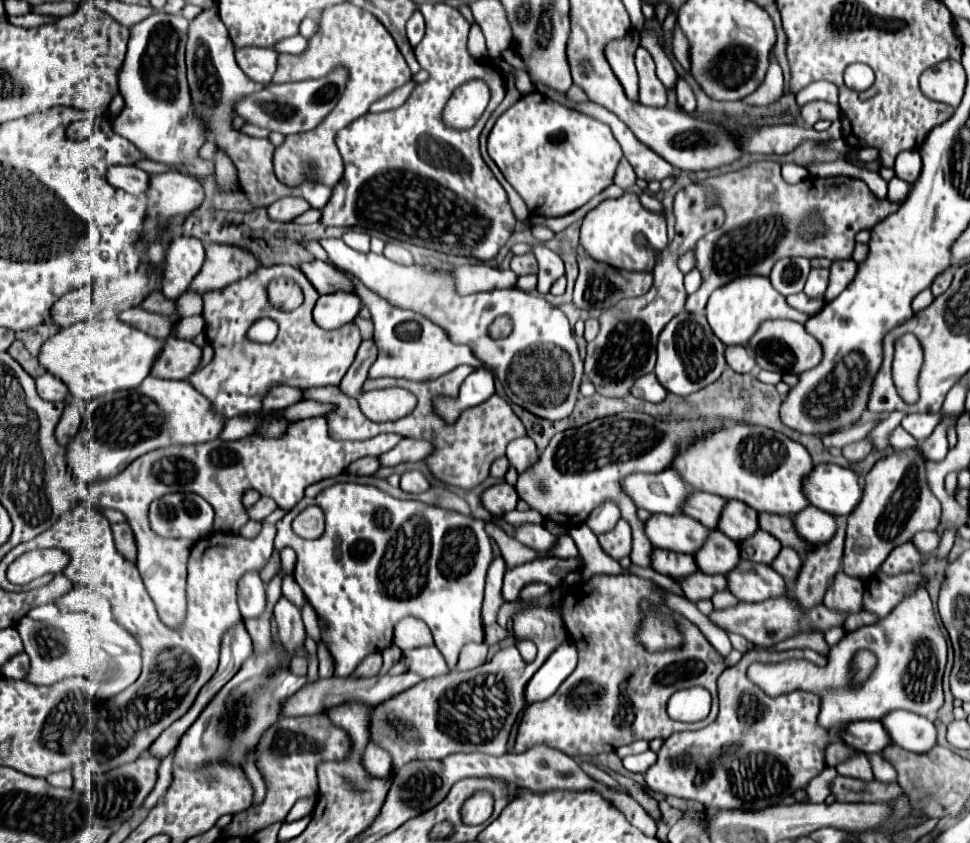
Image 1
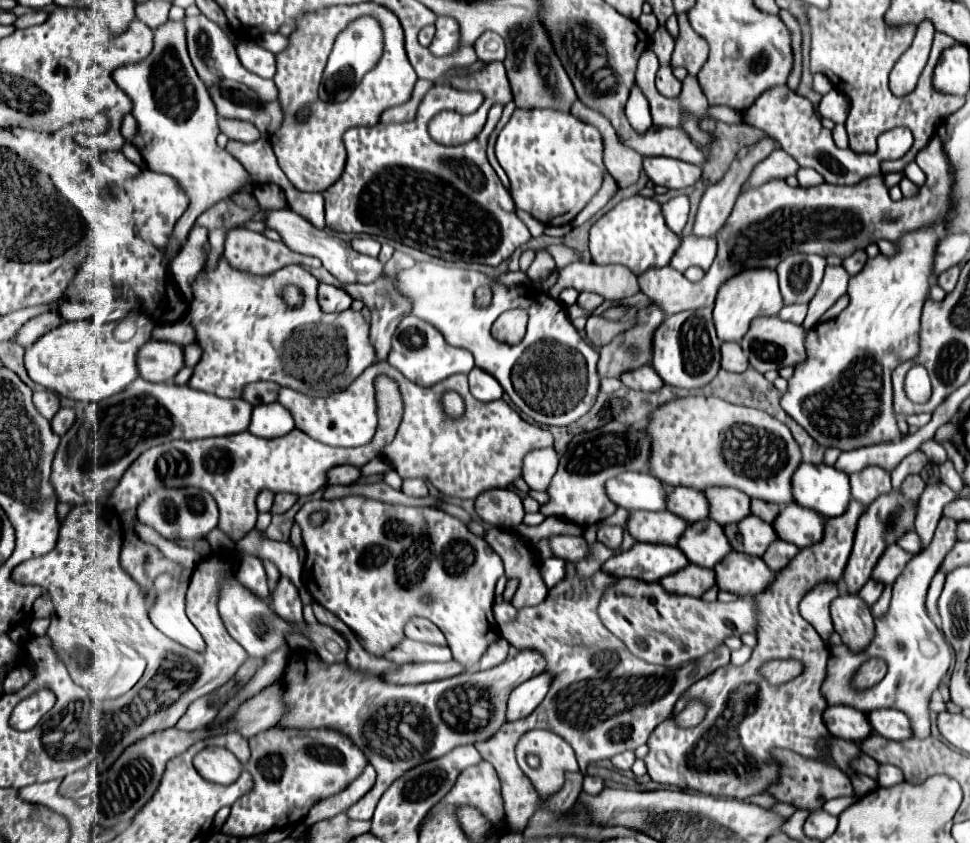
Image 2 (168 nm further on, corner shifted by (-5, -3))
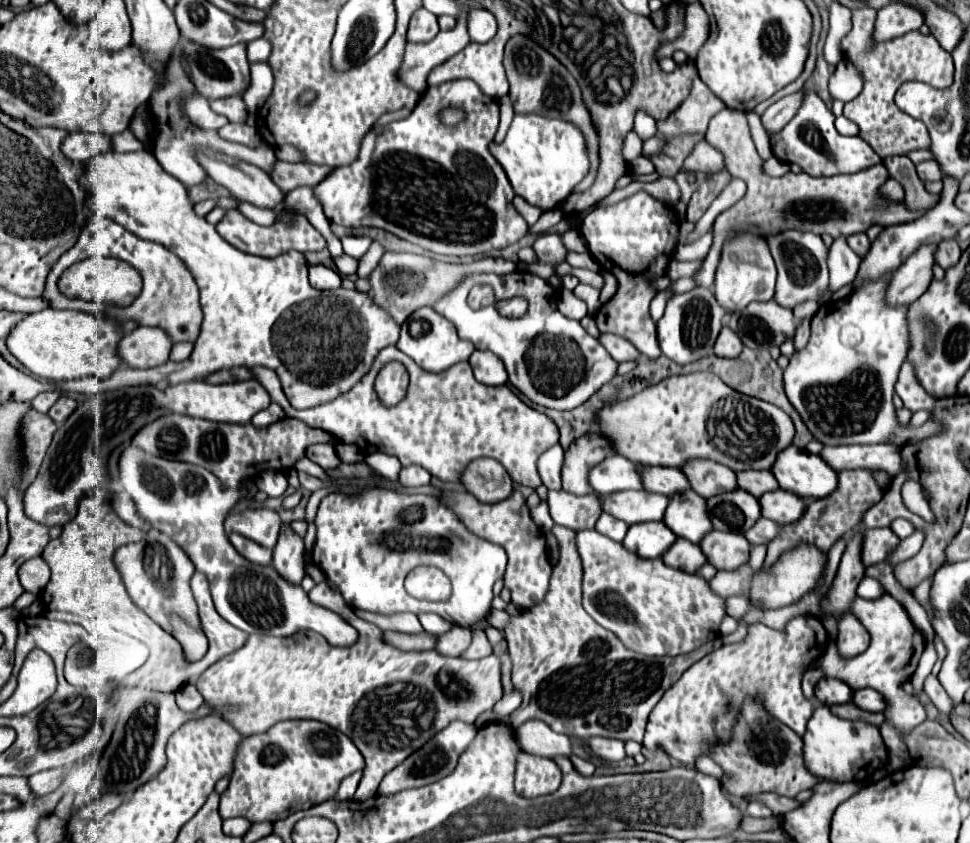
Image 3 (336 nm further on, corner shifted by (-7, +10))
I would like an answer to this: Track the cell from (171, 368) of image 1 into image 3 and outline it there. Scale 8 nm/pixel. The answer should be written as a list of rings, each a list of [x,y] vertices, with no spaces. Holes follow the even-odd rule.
[[[138,326],[130,334],[122,336],[118,354],[130,368],[154,368],[168,360],[172,342],[160,328]]]

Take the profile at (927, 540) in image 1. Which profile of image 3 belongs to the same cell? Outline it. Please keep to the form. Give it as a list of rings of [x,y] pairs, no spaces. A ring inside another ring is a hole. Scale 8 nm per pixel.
[[[898,518],[898,520],[894,520],[894,522],[890,524],[890,530],[892,530],[898,538],[906,538],[906,536],[910,536],[910,534],[914,532],[914,526],[912,526],[908,520]]]

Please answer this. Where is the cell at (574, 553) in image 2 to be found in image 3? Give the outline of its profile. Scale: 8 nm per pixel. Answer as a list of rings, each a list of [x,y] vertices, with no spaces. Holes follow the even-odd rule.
[[[596,530],[578,532],[576,542],[584,568],[582,606],[602,628],[622,638],[622,644],[626,644],[626,648],[644,656],[678,656],[688,654],[718,636],[720,622],[726,616],[724,600],[710,590],[704,578],[678,572],[676,568],[666,566],[660,558],[642,560],[642,556],[634,556],[634,552],[626,550],[620,542],[614,542],[598,534]]]

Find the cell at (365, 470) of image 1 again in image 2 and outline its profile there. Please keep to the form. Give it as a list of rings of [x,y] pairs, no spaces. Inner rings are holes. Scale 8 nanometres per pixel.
[[[340,465],[328,471],[328,485],[350,485],[362,477],[360,469],[354,465]]]

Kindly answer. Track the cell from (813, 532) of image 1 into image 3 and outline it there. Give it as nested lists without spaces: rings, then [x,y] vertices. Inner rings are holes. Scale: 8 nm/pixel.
[[[786,490],[766,492],[758,498],[758,502],[762,504],[762,516],[774,520],[776,524],[792,524],[806,510],[806,500]]]

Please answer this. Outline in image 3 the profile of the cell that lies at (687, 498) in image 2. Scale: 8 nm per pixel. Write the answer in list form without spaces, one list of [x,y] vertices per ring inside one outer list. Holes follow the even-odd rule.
[[[638,466],[638,472],[642,472],[642,484],[644,490],[658,492],[664,496],[672,496],[676,492],[684,492],[690,488],[686,476],[678,468],[666,468],[666,466]]]

